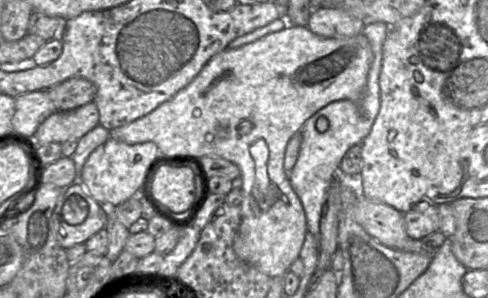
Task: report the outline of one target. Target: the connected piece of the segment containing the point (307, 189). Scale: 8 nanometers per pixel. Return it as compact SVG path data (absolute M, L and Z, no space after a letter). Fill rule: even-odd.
M383 22L366 23L362 34L370 42L373 60L368 73L365 95L360 105L344 99L329 103L308 118L300 129L301 146L297 161L289 173L290 184L301 201L307 222L307 233L299 253L304 266L315 272L319 258L320 219L331 183L339 172L345 153L354 145L361 144L369 134L380 109L379 75L382 68L382 47L390 26ZM320 117L327 118L329 126L325 132L316 129Z

